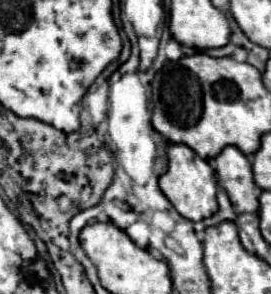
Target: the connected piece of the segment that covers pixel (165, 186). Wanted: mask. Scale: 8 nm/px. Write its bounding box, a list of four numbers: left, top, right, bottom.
[159,144,217,222]

